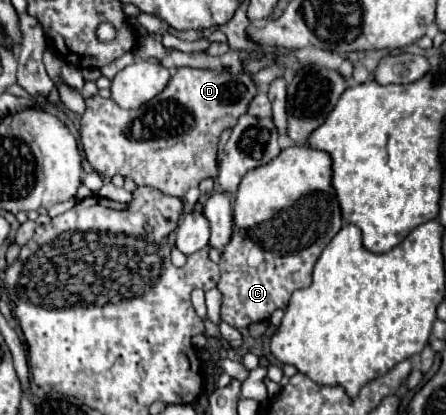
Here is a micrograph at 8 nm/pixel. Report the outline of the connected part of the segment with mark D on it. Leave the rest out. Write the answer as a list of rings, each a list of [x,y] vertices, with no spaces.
[[[180,67],[180,69],[172,75],[168,87],[166,87],[158,97],[154,97],[154,101],[148,101],[146,105],[142,105],[142,107],[138,107],[138,109],[126,111],[126,109],[118,107],[112,99],[102,99],[100,95],[86,99],[86,113],[82,115],[80,143],[82,143],[82,149],[84,149],[84,153],[86,153],[86,159],[90,161],[90,165],[94,167],[94,171],[98,171],[102,177],[108,177],[108,179],[110,179],[112,175],[120,173],[122,177],[130,177],[136,185],[150,185],[150,187],[162,189],[162,193],[170,193],[170,195],[176,195],[176,197],[184,197],[186,191],[188,191],[190,187],[198,187],[202,179],[206,179],[206,177],[212,177],[212,179],[214,179],[214,177],[218,175],[218,161],[216,161],[216,157],[218,157],[218,141],[220,141],[220,135],[222,135],[224,129],[232,129],[232,127],[236,125],[238,117],[246,113],[246,109],[248,109],[250,101],[256,97],[256,93],[258,93],[258,87],[256,87],[256,83],[254,83],[254,79],[252,79],[252,73],[248,73],[248,71],[240,71],[240,73],[234,75],[234,73],[230,73],[230,71],[212,71],[212,69]]]

